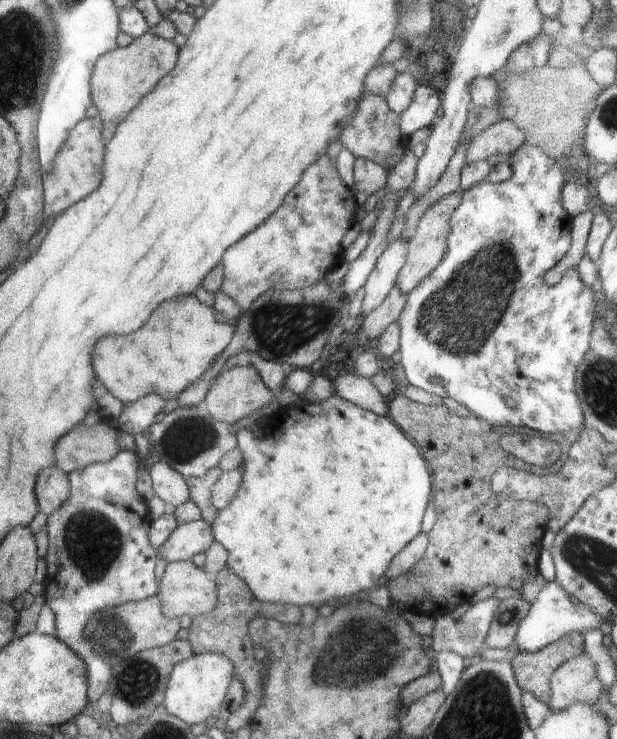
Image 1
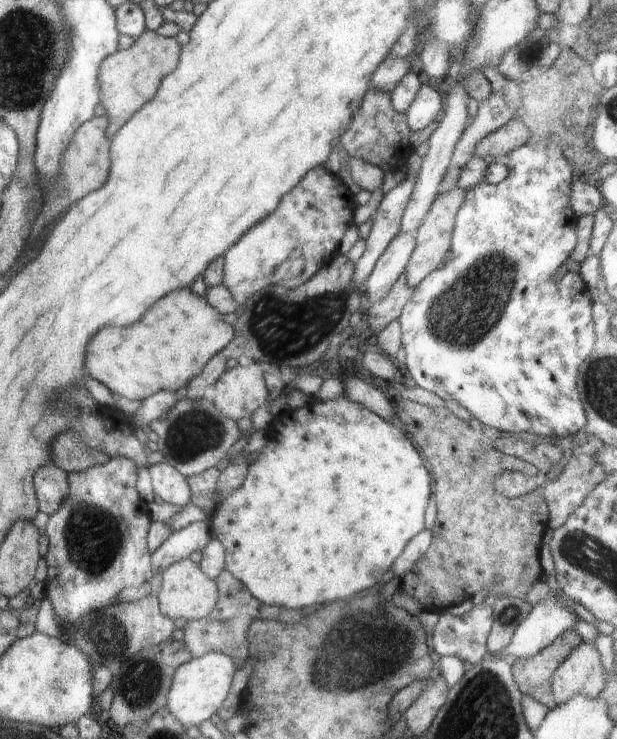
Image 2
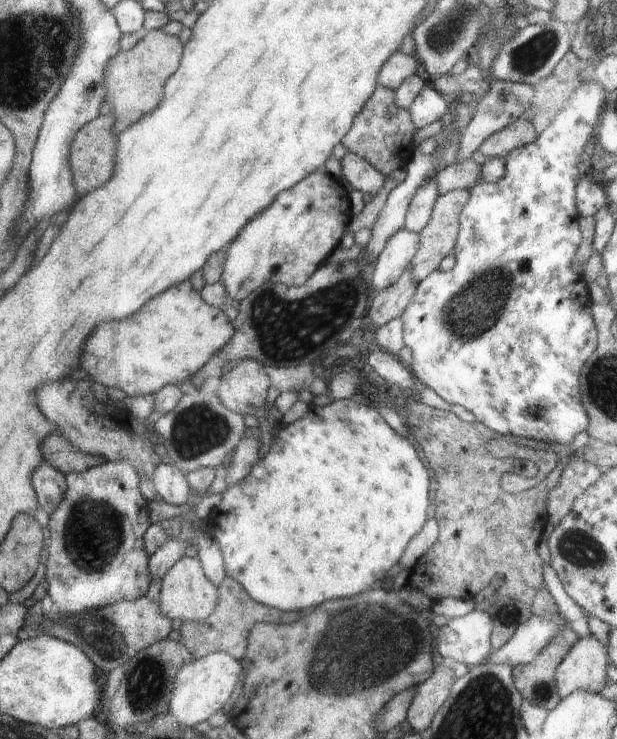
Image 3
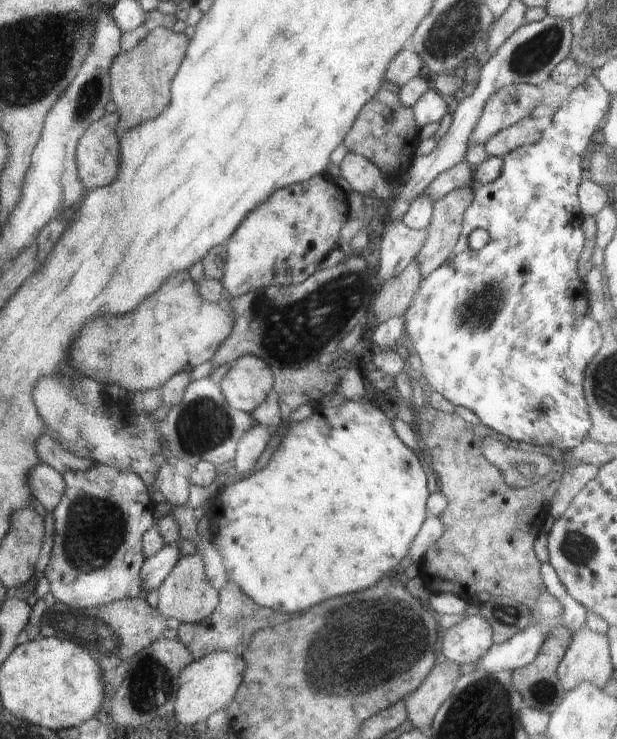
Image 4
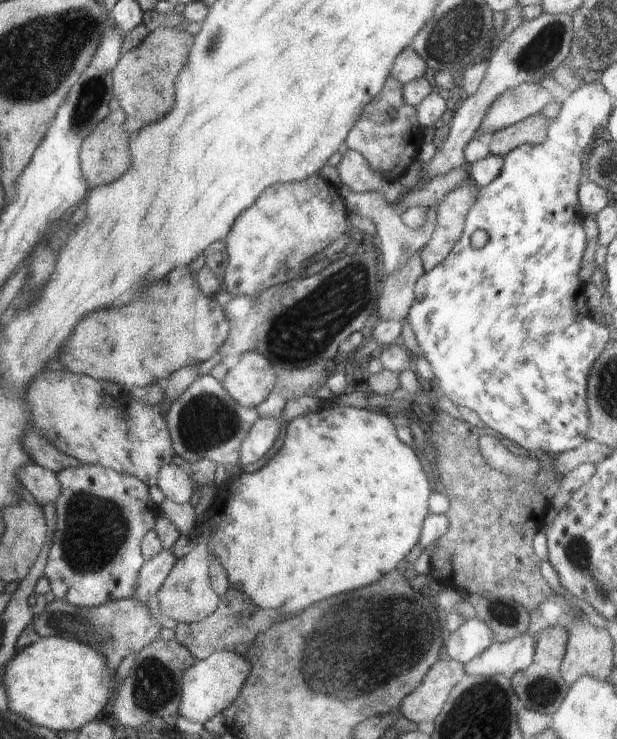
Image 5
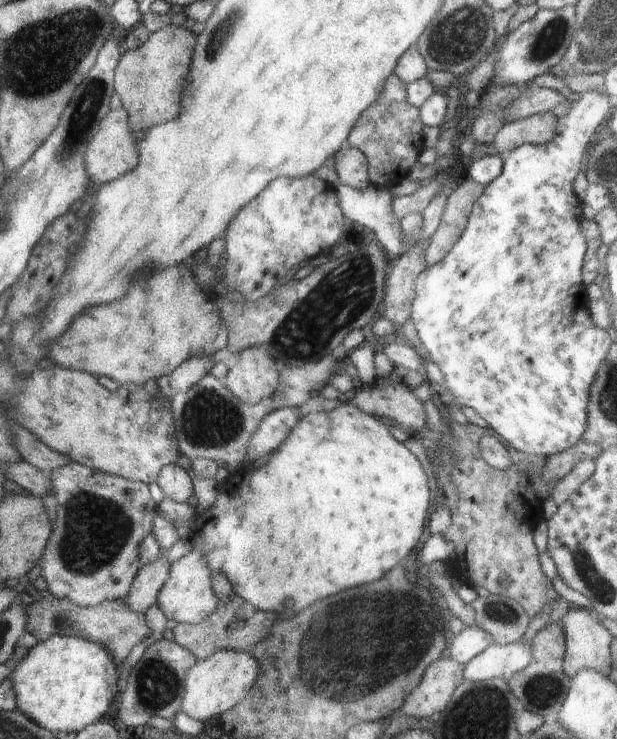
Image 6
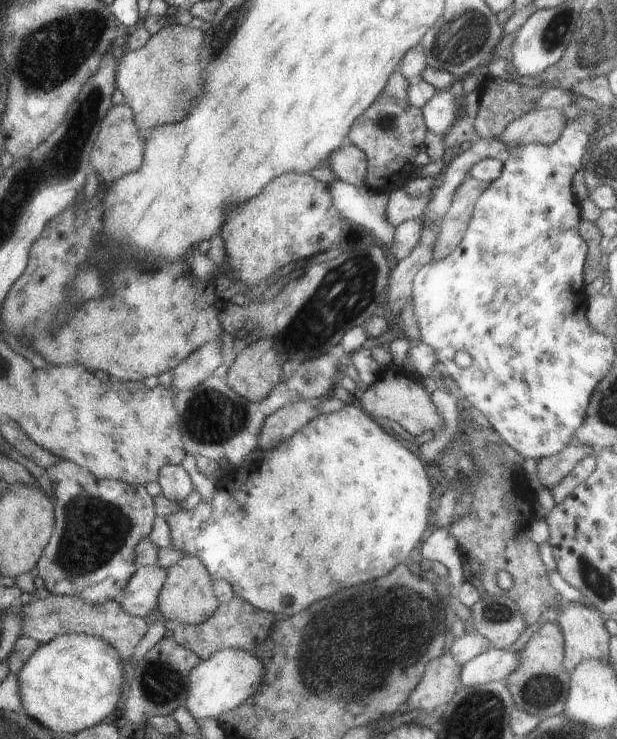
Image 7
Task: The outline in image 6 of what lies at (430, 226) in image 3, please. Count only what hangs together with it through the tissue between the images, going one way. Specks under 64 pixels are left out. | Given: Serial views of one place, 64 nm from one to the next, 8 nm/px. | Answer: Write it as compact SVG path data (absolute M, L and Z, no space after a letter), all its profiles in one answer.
M465 176L457 187L448 195L444 214L438 228L432 234L432 240L426 247L426 262L432 266L450 252L450 249L460 240L468 222L468 217L474 208L474 203L484 194L485 185L474 182Z

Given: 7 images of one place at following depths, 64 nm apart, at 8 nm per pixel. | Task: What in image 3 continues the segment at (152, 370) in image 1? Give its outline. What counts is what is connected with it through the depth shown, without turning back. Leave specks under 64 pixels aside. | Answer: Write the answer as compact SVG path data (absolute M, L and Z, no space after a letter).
M182 282L178 286L168 288L158 298L152 298L148 304L138 310L132 318L124 322L102 322L94 334L84 344L84 354L80 364L86 368L90 378L104 386L114 386L124 390L127 396L148 396L154 394L168 384L183 383L188 376L202 372L205 364L232 338L233 323L228 321L223 309L210 306L196 290L190 288L190 282Z

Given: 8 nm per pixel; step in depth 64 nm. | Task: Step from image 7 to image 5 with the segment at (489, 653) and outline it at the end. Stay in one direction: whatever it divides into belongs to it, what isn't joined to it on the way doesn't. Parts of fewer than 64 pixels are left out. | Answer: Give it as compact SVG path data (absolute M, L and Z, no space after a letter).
M530 634L516 636L508 642L491 645L464 665L468 676L494 676L502 674L511 678L516 672L526 670L532 664L536 650L536 637Z

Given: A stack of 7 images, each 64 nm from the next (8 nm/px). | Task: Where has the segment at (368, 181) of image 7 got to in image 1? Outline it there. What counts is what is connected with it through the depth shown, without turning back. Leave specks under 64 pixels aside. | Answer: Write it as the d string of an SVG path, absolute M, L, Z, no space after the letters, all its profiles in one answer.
M368 92L361 97L356 112L353 114L352 122L344 127L338 139L344 149L352 152L355 157L372 160L387 173L394 170L404 156L404 152L409 149L408 136L402 134L402 130L400 130L400 115L390 110L384 96L376 96L376 94L368 94Z

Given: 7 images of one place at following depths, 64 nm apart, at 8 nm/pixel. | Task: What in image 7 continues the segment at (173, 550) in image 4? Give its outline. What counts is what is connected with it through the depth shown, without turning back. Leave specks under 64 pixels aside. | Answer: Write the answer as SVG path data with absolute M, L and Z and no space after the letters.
M158 563L137 568L115 601L126 614L144 618L152 613L167 578L167 568Z

